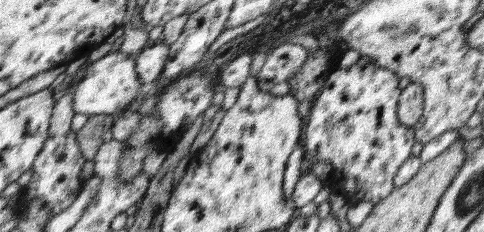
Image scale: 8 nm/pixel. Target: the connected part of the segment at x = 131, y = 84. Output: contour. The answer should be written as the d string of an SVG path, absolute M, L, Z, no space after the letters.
M108 52L86 68L73 93L73 110L76 114L96 115L105 113L113 115L138 103L138 87L142 85L136 73L136 64L132 53L119 56Z

